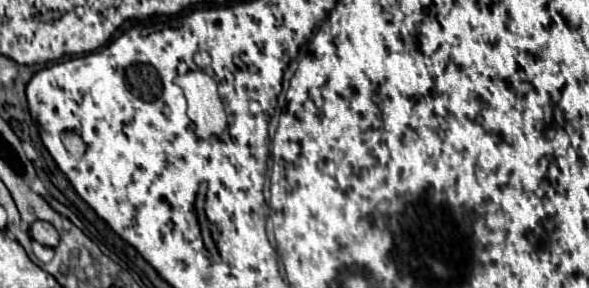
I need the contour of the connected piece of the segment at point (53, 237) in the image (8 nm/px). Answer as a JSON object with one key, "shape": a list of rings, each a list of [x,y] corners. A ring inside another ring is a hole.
{"shape":[[[37,220],[31,224],[29,228],[33,240],[37,240],[39,244],[43,246],[49,246],[49,248],[55,248],[59,244],[59,232],[53,228],[53,224],[49,222],[43,222],[43,220]]]}

